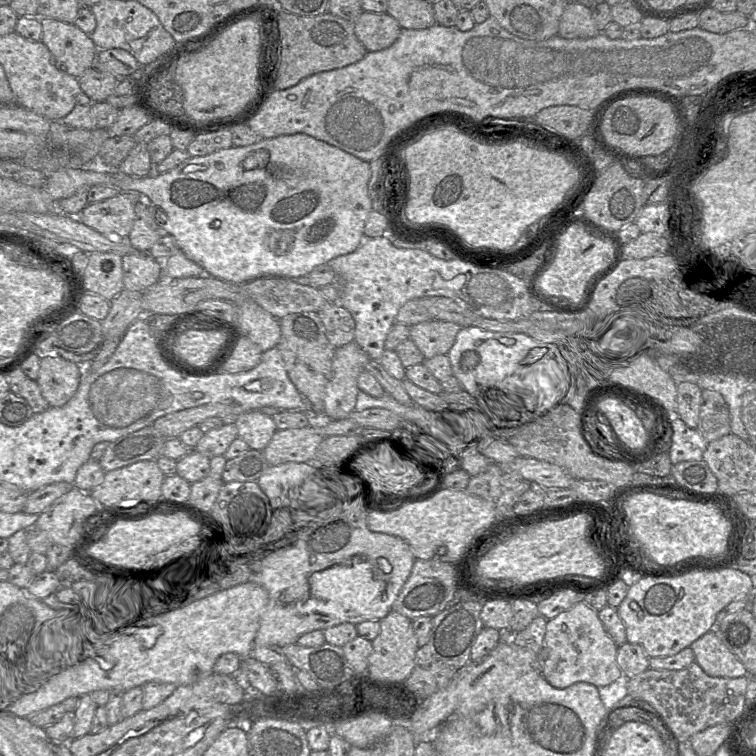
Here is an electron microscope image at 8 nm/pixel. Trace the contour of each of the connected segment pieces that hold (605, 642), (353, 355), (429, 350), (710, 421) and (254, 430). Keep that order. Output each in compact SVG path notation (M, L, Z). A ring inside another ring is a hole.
M581 598L570 610L548 621L544 637L548 659L544 663L542 675L554 688L564 689L579 682L602 688L623 680L622 670L617 663L619 647L605 631L598 612Z
M352 341L335 349L332 378L326 387L323 415L331 420L348 418L355 410L359 374L365 370L370 357Z
M428 320L410 326L410 339L425 359L448 354L462 327L454 322Z
M702 390L697 430L708 443L731 433L729 408L719 392Z
M250 410L238 415L234 424L238 437L244 440L250 449L263 450L277 431L271 415L260 410Z

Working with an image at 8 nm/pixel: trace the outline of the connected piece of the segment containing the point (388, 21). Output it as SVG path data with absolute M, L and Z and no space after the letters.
M363 11L353 24L355 34L367 52L377 52L390 47L401 33L400 24L387 12Z

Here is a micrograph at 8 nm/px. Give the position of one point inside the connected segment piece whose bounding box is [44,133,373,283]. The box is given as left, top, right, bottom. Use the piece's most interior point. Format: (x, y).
(222, 207)

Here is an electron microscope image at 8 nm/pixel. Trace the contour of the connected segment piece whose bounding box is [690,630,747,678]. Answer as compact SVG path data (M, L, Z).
M711 630L690 646L695 662L710 677L738 678L747 676L747 670L738 658L722 643L715 630Z

